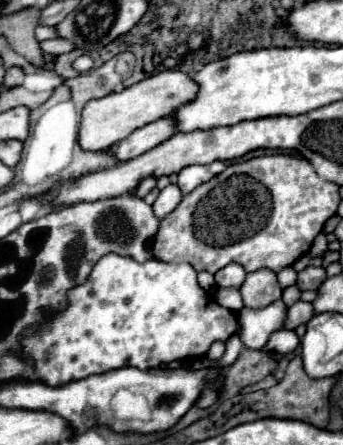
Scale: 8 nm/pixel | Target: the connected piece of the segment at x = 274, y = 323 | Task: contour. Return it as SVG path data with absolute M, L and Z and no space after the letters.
M282 299L262 307L262 309L250 309L242 307L240 309L240 339L248 349L262 349L268 341L268 337L274 331L280 331L286 321L288 307L284 305Z

